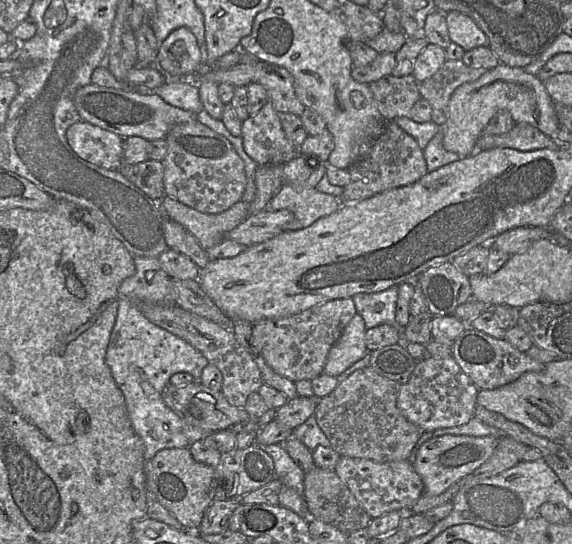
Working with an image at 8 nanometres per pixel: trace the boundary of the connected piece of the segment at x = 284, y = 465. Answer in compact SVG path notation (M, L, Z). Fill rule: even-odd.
M273 444L261 447L274 462L274 477L277 477L283 485L304 493L305 472L294 462L283 444Z

